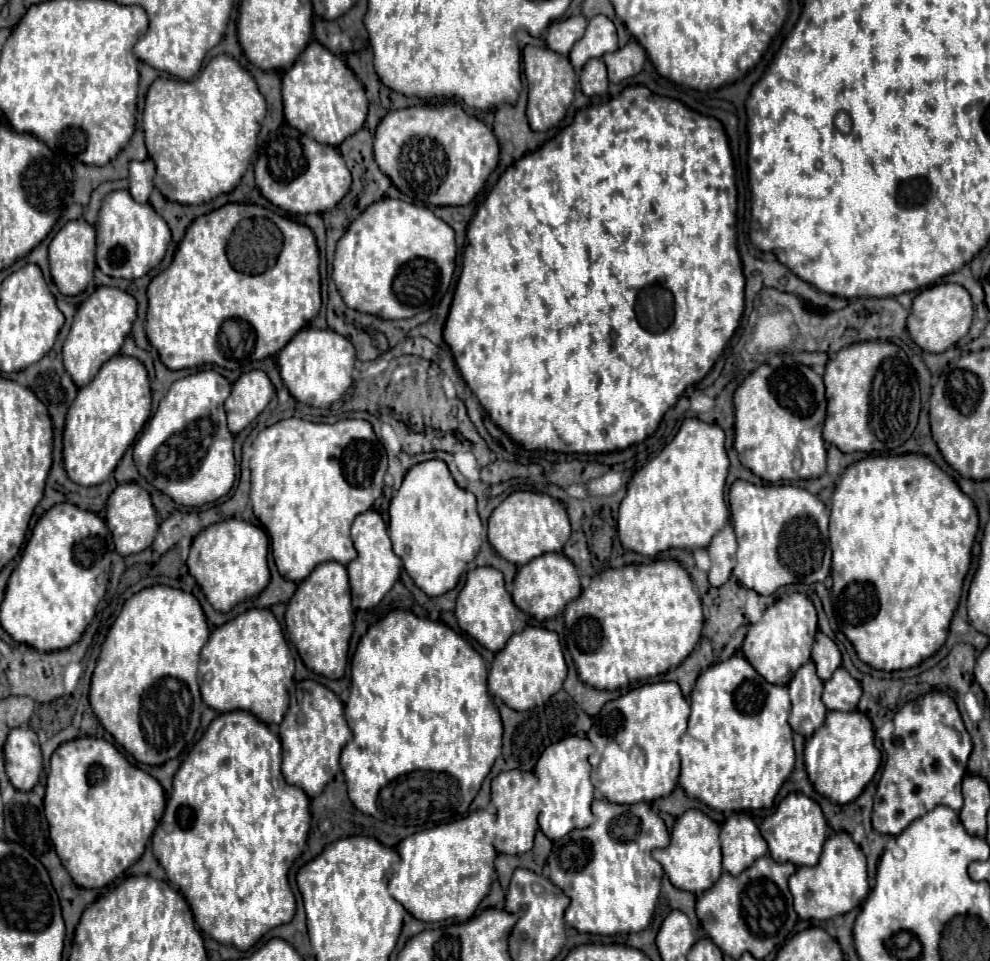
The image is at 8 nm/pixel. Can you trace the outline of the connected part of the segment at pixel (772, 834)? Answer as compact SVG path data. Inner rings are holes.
M793 792L789 794L771 814L765 818L759 826L761 834L765 836L769 844L769 854L777 862L791 862L795 866L813 866L819 860L819 846L823 848L823 842L827 840L827 822L823 818L823 812L819 804L805 794Z

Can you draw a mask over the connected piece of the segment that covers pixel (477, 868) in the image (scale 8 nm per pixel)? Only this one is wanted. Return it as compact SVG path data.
M487 810L471 812L455 822L421 830L399 842L399 868L389 880L389 894L417 920L439 922L455 918L469 920L479 902L489 894L493 882L495 814Z

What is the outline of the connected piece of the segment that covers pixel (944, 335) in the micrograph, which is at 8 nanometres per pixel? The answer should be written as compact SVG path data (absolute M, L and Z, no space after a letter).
M937 284L925 288L913 298L913 308L907 318L907 332L913 342L925 352L945 352L957 340L961 340L971 326L973 320L973 302L969 292L959 284Z

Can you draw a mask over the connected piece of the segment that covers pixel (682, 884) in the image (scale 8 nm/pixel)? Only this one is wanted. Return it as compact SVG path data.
M687 810L683 816L677 818L677 822L673 826L671 844L665 850L657 850L655 858L663 866L665 874L669 876L669 880L675 888L695 892L695 894L705 892L723 874L719 826L709 816L705 816L703 812Z

